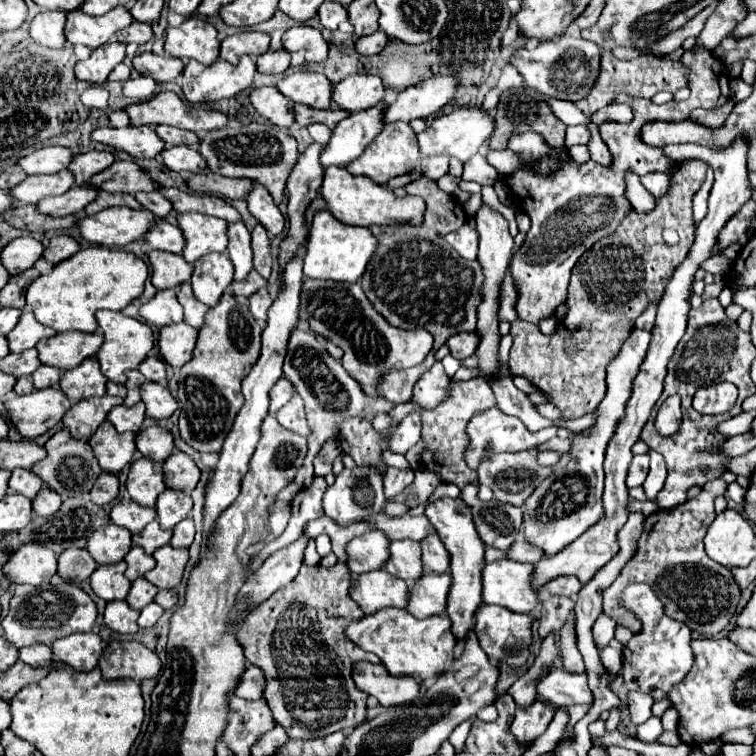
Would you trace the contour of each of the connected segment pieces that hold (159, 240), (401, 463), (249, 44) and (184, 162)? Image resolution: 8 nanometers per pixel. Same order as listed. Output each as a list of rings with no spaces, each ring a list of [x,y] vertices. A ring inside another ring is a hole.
[[[159,219],[157,225],[145,235],[145,241],[151,249],[159,249],[159,251],[169,251],[169,253],[177,253],[181,255],[183,253],[183,247],[185,247],[185,239],[183,239],[183,233],[179,231],[179,227]]]
[[[384,449],[381,456],[382,460],[387,464],[387,466],[396,467],[399,469],[410,468],[410,464],[404,455],[395,454],[389,449]]]
[[[255,31],[237,33],[237,35],[227,37],[221,43],[221,59],[229,63],[239,63],[243,55],[257,57],[257,55],[267,53],[269,43],[271,43],[271,37],[267,33],[255,33]]]
[[[179,145],[179,147],[169,147],[161,153],[163,163],[177,173],[203,173],[207,169],[205,159],[199,155],[197,149],[189,145]]]

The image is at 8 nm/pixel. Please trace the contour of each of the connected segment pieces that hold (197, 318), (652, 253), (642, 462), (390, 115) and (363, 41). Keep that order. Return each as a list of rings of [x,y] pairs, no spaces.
[[[183,283],[179,287],[179,303],[185,309],[185,323],[189,323],[195,329],[201,329],[203,323],[205,323],[205,315],[209,311],[209,307],[205,303],[201,303],[201,301],[195,299],[189,283]]]
[[[697,159],[683,161],[671,171],[673,187],[665,197],[657,199],[657,207],[651,213],[637,215],[631,211],[613,235],[581,255],[569,283],[569,313],[555,335],[547,337],[539,327],[521,319],[511,323],[511,373],[527,377],[549,393],[565,419],[579,419],[599,407],[607,393],[607,363],[619,353],[635,319],[663,297],[675,267],[687,259],[687,251],[695,241],[697,225],[691,215],[691,203],[695,191],[703,185],[707,163]]]
[[[635,455],[627,473],[627,487],[639,487],[643,485],[649,471],[649,457],[647,455]]]
[[[431,77],[413,87],[407,87],[397,95],[395,103],[387,105],[383,111],[383,125],[395,121],[409,123],[413,119],[427,119],[453,99],[455,89],[455,77]]]
[[[381,29],[375,31],[375,33],[371,33],[371,35],[361,37],[361,39],[355,43],[355,47],[357,47],[357,51],[359,51],[361,55],[377,55],[385,45],[387,45],[387,35],[385,35]]]

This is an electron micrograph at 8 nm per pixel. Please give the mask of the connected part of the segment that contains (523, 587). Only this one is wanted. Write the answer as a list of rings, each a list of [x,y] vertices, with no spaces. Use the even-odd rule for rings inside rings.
[[[511,559],[487,563],[483,569],[483,603],[501,605],[513,613],[531,613],[541,605],[533,583],[533,565]]]

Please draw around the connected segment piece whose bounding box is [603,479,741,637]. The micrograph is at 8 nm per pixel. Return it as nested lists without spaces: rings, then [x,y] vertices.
[[[721,479],[709,481],[695,499],[689,499],[673,509],[659,509],[655,515],[645,519],[645,529],[635,557],[623,567],[619,577],[603,593],[603,611],[607,615],[633,633],[641,631],[641,621],[635,617],[635,613],[621,605],[621,593],[631,583],[647,583],[663,603],[667,617],[683,621],[701,637],[715,637],[717,633],[725,631],[737,611],[737,603],[741,601],[741,589],[735,583],[731,571],[711,561],[703,551],[705,531],[715,519],[713,499],[719,493],[725,493],[725,487],[727,483]]]

